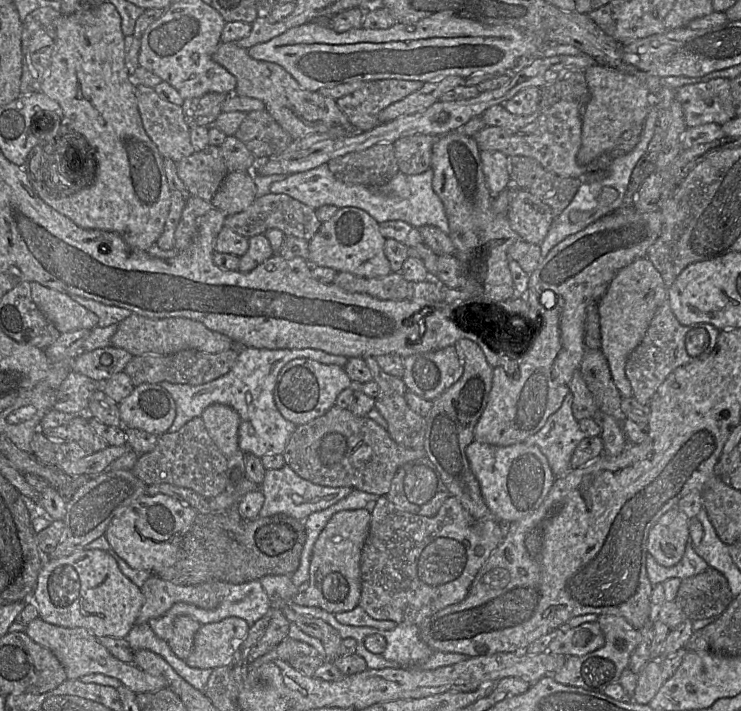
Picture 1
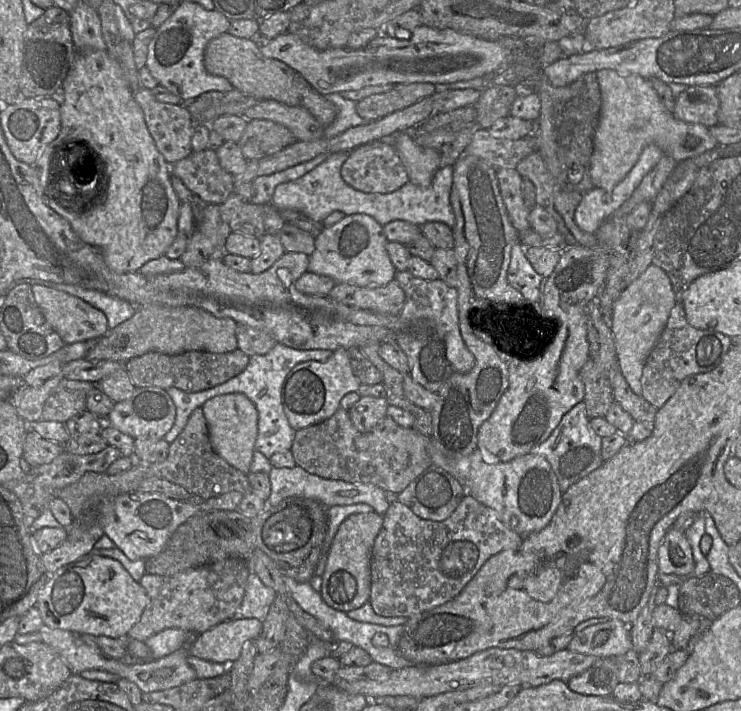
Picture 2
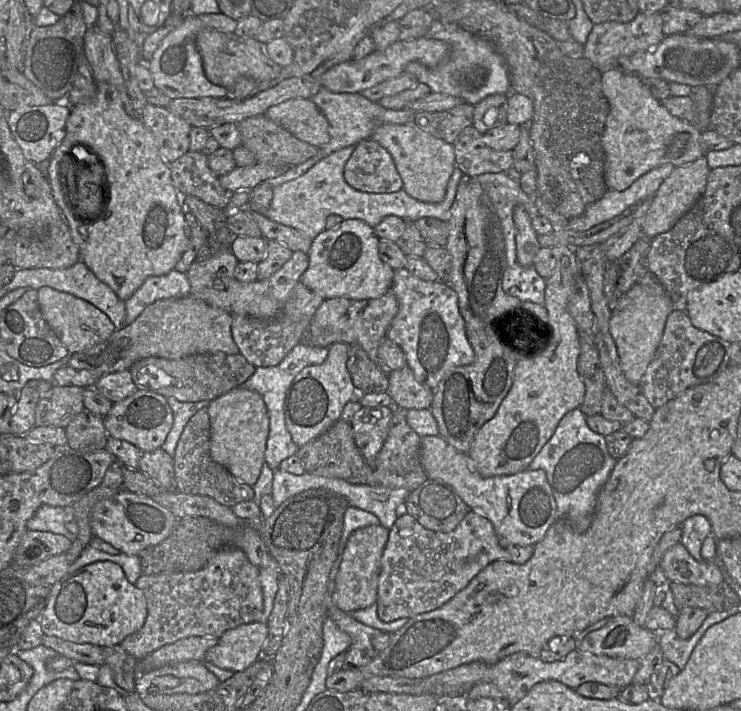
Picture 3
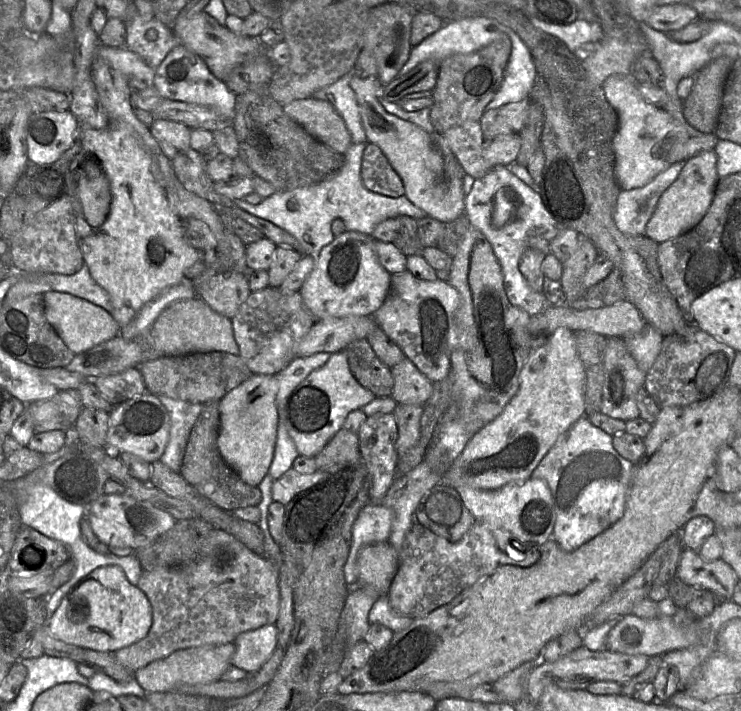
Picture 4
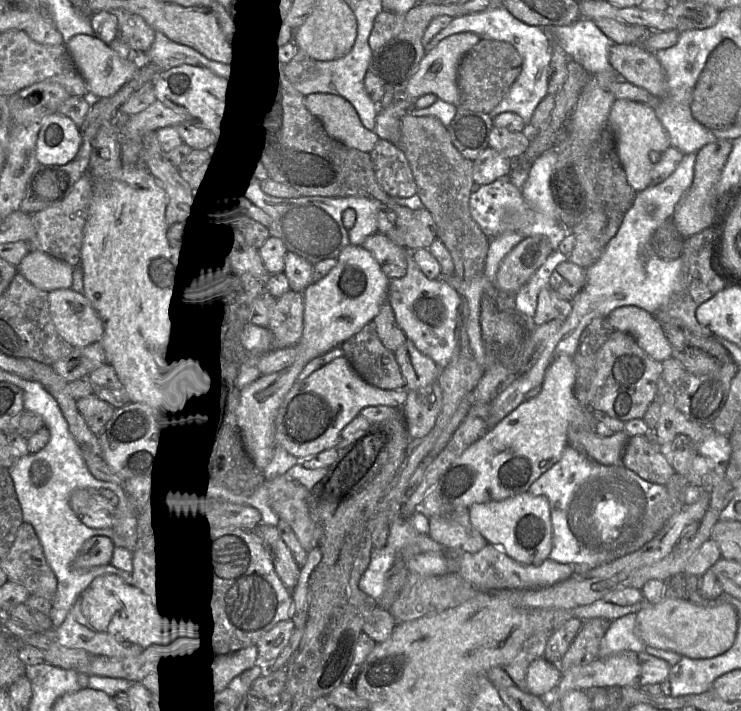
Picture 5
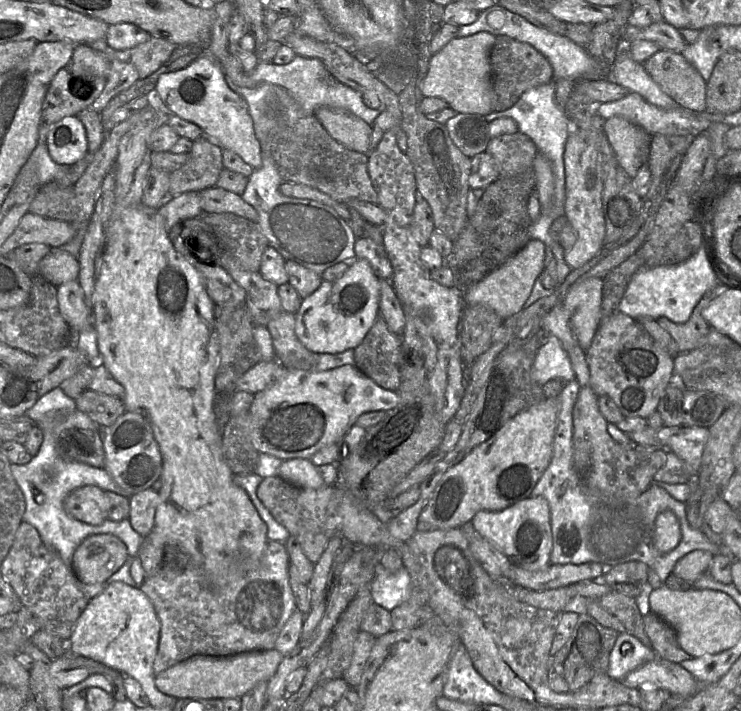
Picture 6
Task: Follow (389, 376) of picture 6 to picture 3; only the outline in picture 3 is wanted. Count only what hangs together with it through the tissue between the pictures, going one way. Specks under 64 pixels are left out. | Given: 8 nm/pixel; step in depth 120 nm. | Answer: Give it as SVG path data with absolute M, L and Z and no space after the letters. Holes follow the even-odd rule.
M357 344L348 345L347 370L357 388L366 393L387 392L389 375Z

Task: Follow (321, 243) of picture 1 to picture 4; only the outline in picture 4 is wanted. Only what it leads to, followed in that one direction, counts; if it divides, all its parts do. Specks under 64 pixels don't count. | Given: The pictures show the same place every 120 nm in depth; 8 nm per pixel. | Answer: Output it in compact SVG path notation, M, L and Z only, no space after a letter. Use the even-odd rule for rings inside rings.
M345 231L321 249L315 257L311 274L299 292L317 320L374 315L382 306L390 283L391 274L380 265L372 236L356 231Z

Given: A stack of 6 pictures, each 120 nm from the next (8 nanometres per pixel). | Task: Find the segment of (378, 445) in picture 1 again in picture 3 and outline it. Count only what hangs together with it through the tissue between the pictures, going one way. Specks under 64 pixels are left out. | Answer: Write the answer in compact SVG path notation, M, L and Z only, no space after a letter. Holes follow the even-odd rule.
M393 408L387 438L373 464L368 464L357 448L352 425L342 418L320 436L298 448L296 455L305 472L343 479L352 484L366 484L414 490L428 478L420 462L421 437L408 425L407 410Z

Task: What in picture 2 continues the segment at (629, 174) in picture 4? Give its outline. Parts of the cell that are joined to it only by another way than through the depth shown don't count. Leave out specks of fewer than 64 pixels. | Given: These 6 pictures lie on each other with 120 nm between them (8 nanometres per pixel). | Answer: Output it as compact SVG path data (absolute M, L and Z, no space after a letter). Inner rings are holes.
M610 69L598 70L596 75L602 106L590 161L590 177L595 187L612 190L627 176L644 148L651 144L677 163L718 146L709 128L703 124L683 122L669 112L648 79Z

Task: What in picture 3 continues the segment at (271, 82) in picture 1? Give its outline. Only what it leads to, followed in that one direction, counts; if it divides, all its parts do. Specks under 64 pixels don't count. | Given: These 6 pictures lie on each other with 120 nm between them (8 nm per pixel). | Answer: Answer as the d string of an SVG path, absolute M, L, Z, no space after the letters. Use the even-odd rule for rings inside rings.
M204 28L196 36L196 47L201 55L207 78L214 84L232 88L240 77L253 78L259 83L275 79L282 66L272 60L266 51L266 44L253 37L241 37L223 33L213 28Z

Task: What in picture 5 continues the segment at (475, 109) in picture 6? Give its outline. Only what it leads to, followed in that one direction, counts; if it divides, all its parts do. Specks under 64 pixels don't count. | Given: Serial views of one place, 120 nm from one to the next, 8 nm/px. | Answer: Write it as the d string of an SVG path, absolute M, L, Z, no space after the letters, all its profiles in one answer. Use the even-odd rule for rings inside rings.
M471 32L458 33L443 39L436 48L425 55L417 72L409 80L404 92L406 99L416 100L423 95L434 94L438 99L457 107L460 101L457 84L460 62L480 40L481 38L477 34Z

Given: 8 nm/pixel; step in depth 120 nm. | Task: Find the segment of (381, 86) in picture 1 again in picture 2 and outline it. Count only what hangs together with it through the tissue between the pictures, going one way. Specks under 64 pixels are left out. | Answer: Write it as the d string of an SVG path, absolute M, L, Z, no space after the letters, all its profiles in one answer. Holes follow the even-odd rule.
M397 83L388 92L370 95L357 102L356 111L361 118L372 122L433 96L436 92L437 86L432 83Z

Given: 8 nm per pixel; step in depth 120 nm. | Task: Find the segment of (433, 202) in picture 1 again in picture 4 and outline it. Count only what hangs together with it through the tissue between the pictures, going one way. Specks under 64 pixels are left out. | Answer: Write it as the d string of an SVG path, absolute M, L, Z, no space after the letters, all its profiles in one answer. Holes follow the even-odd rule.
M352 144L344 154L344 165L332 177L291 191L276 191L258 204L243 200L234 200L235 206L284 229L299 242L303 255L316 257L321 249L335 238L331 231L332 221L340 218L346 231L356 231L372 236L375 227L388 218L409 216L416 220L427 214L405 195L398 198L383 196L369 191L361 179L361 162L366 144Z

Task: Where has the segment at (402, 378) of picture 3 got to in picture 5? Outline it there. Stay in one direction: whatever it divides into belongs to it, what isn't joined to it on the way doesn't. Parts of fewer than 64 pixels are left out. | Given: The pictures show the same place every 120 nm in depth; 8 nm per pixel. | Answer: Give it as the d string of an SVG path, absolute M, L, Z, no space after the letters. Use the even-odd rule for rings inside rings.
M407 340L395 351L395 359L400 367L402 376L405 381L405 388L399 388L399 389L405 389L407 391L417 391L420 389L423 389L435 381L437 381L437 377L441 371L441 369L436 365L436 363L428 356L421 353L411 342L410 340Z

